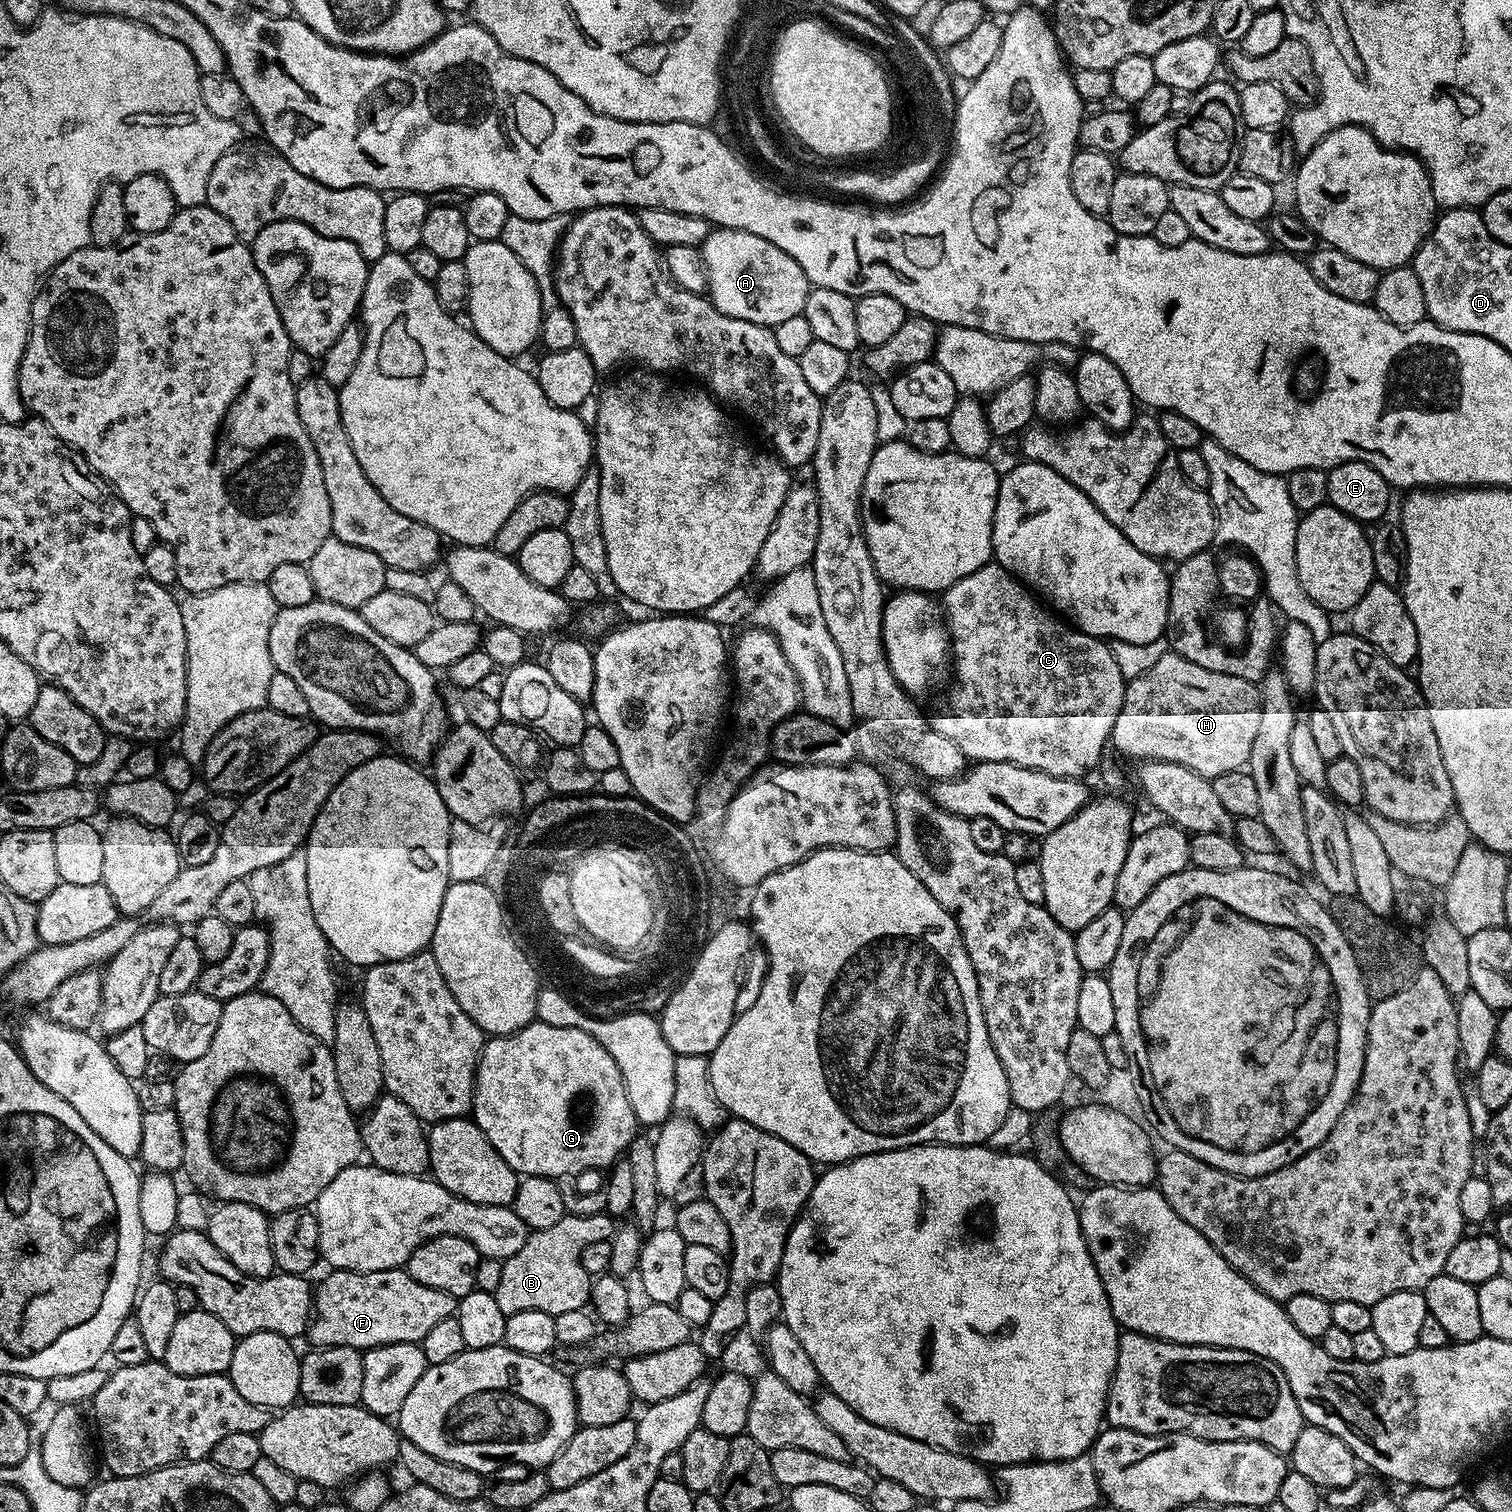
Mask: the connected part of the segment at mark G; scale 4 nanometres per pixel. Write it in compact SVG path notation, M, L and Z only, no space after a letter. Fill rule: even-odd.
M539 1019L527 1024L522 1030L512 1033L511 1036L494 1036L485 1043L484 1049L480 1051L480 1064L476 1068L476 1089L472 1095L470 1116L476 1121L482 1134L486 1134L486 1138L494 1146L494 1150L498 1150L498 1154L502 1154L502 1158L521 1177L561 1178L560 1176L576 1176L579 1172L592 1172L595 1168L611 1169L612 1165L627 1153L628 1144L638 1132L638 1121L634 1110L630 1110L630 1098L626 1094L626 1086L622 1074L618 1070L618 1062L614 1062L614 1058L610 1058L607 1050L586 1030L567 1028L566 1026L550 1026Z

